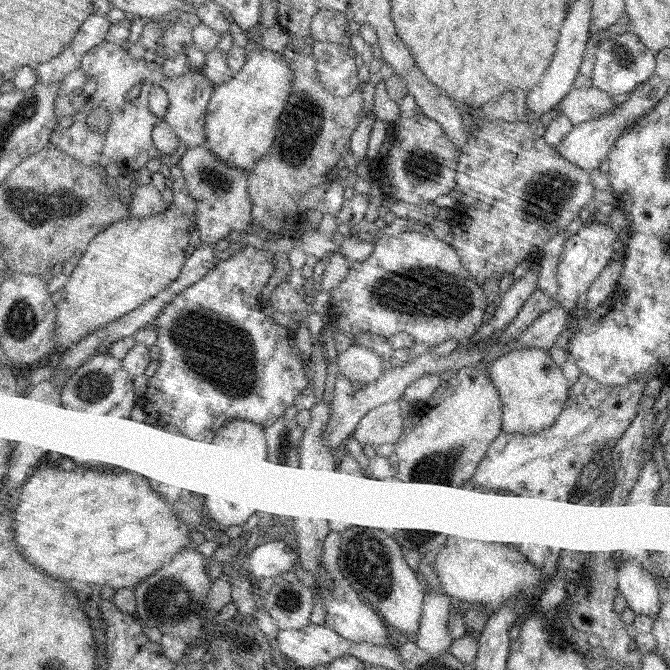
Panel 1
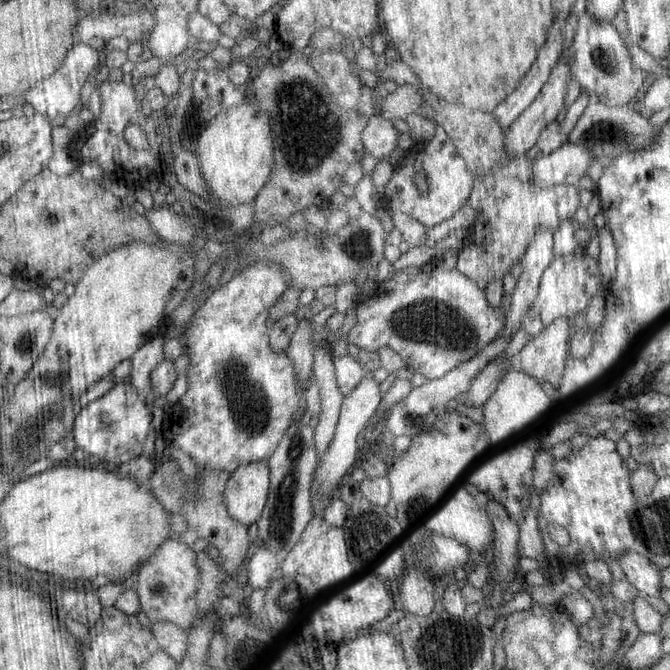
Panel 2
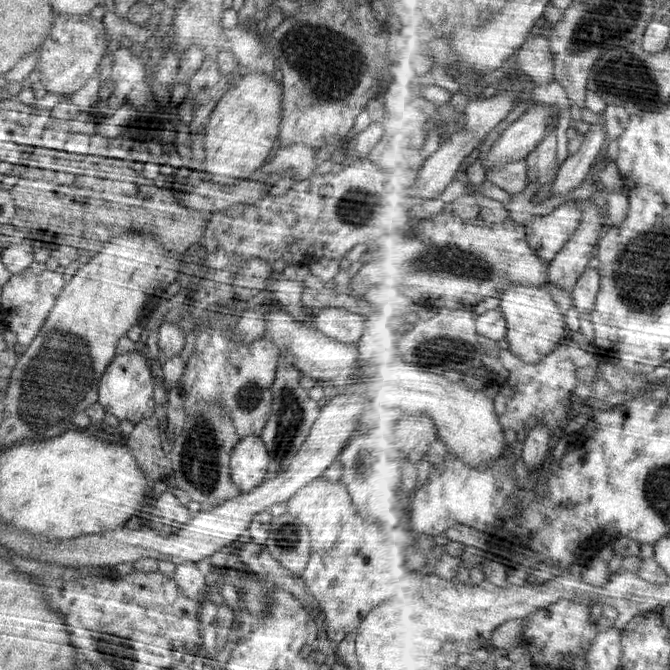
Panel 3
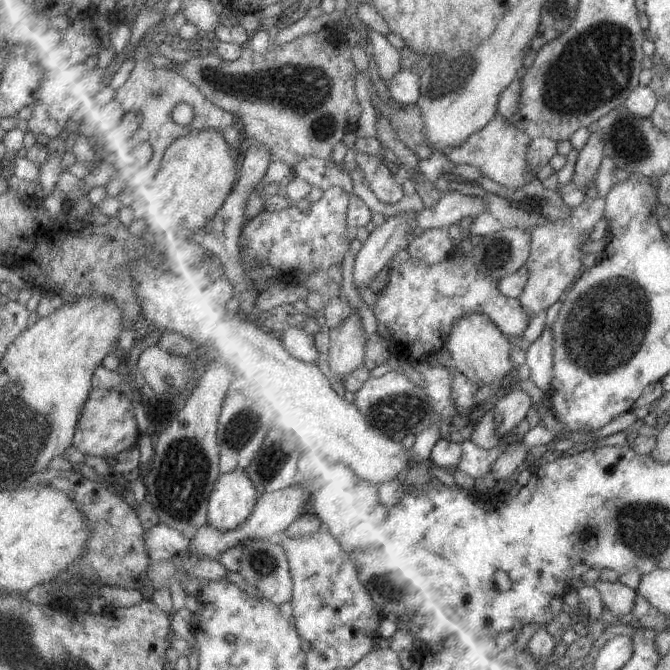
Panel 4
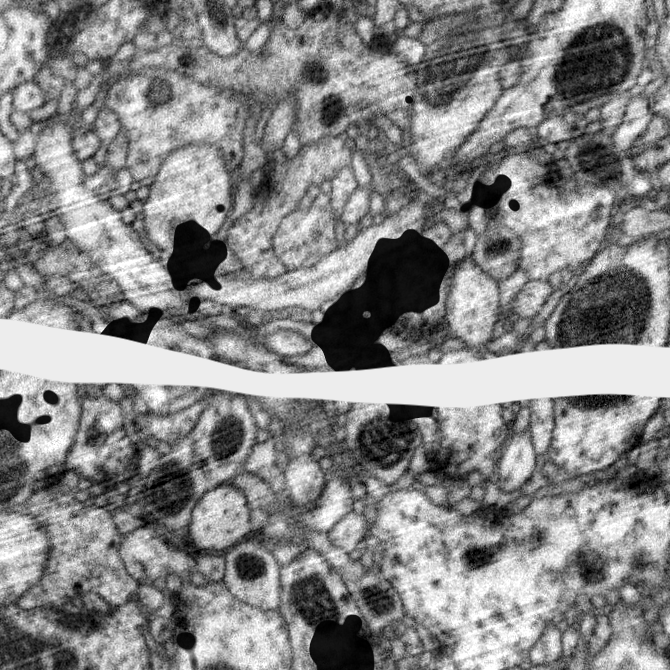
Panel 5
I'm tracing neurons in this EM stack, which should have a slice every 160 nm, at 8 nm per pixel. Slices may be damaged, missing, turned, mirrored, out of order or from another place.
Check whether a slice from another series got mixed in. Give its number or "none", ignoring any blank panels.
none

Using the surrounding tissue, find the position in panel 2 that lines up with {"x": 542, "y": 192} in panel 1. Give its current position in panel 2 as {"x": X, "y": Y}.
{"x": 545, "y": 210}

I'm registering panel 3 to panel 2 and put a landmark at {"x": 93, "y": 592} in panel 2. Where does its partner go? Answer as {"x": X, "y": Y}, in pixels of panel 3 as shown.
{"x": 115, "y": 553}

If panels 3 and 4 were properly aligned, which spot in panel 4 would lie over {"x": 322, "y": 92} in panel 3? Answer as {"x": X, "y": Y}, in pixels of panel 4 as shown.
{"x": 287, "y": 127}

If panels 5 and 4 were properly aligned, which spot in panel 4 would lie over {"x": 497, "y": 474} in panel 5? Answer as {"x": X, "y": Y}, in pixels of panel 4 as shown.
{"x": 493, "y": 445}

